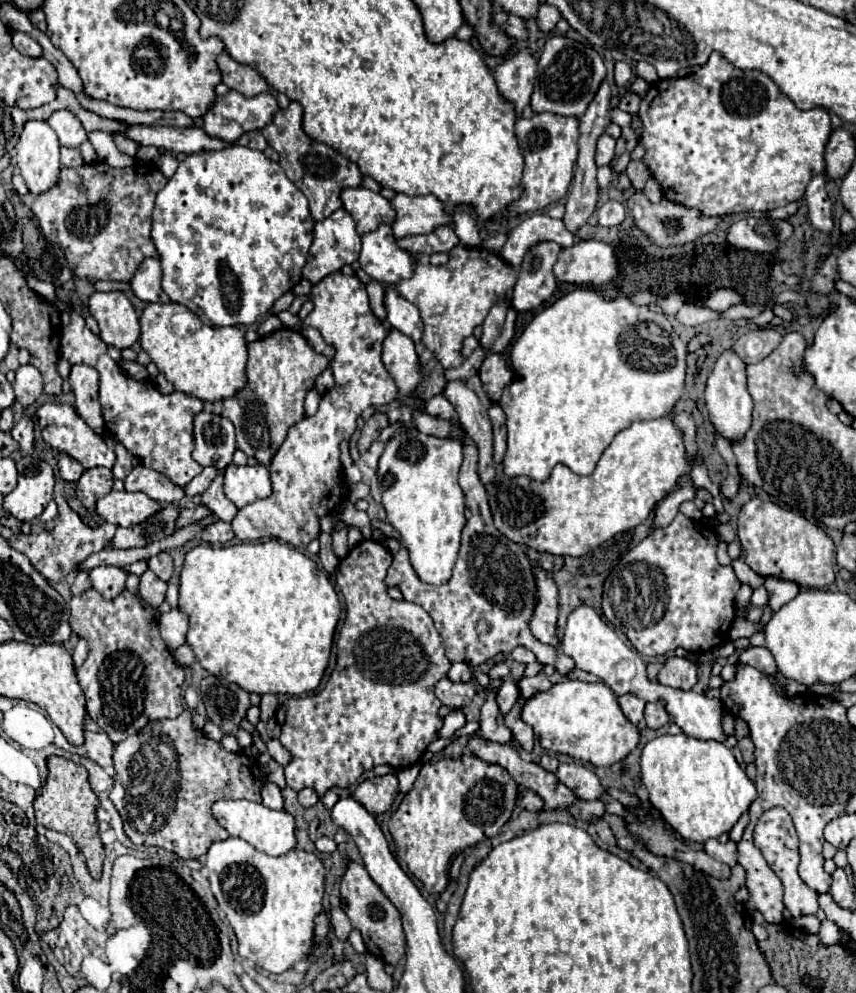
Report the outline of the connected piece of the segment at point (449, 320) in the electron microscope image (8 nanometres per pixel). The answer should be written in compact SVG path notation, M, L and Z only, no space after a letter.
M463 245L453 247L449 253L449 263L441 267L417 263L415 275L397 283L399 293L415 303L423 315L423 345L439 359L443 367L459 367L465 359L461 355L463 341L473 333L477 325L483 323L491 305L499 299L511 301L513 287L517 281L517 271L509 267L499 255L487 249L467 249Z

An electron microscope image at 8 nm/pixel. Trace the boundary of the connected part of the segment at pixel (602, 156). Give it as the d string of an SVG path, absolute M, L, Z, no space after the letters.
M603 133L597 141L597 151L595 151L595 161L597 165L609 165L611 159L613 159L613 153L615 153L615 139L609 137L607 133Z

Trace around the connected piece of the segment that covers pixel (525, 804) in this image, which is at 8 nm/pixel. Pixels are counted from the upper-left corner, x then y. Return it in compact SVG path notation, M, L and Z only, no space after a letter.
M523 789L523 791L519 793L517 807L519 807L519 809L529 809L529 811L541 811L541 809L543 809L543 799L541 799L537 793L533 793L533 791L529 791L529 789Z

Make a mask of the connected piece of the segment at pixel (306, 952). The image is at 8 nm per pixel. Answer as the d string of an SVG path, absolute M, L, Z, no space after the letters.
M229 837L225 841L213 843L205 857L207 857L205 867L209 871L211 891L237 935L239 955L243 959L251 959L257 967L269 973L283 973L311 955L313 927L315 927L313 919L317 913L323 911L323 883L325 883L325 869L315 853L293 849L285 855L269 857L265 853L255 851L247 841L239 837Z

